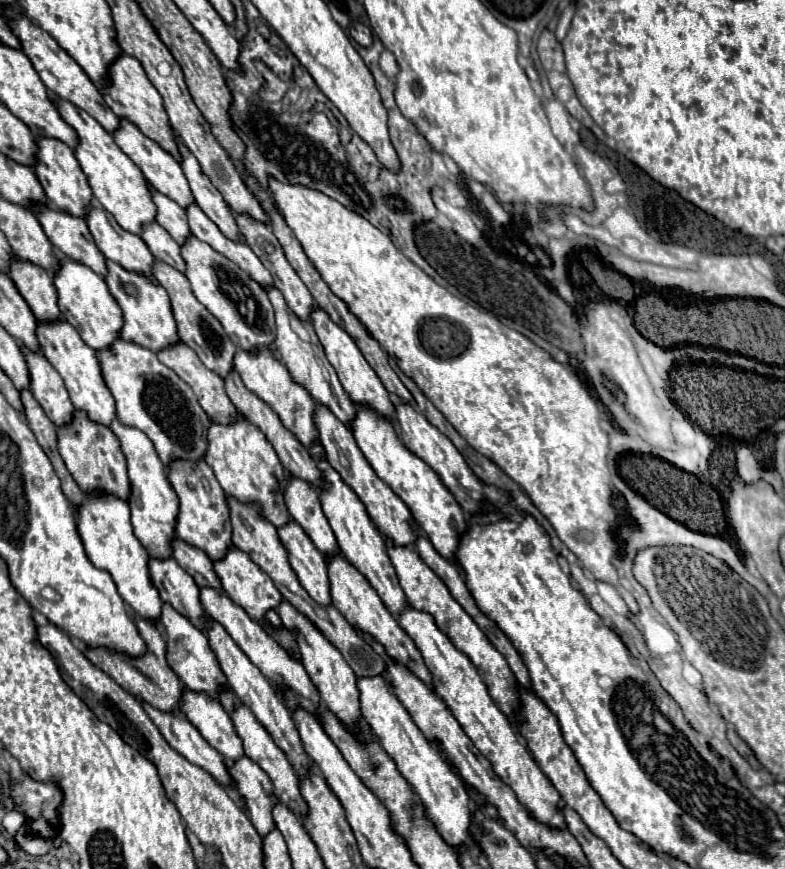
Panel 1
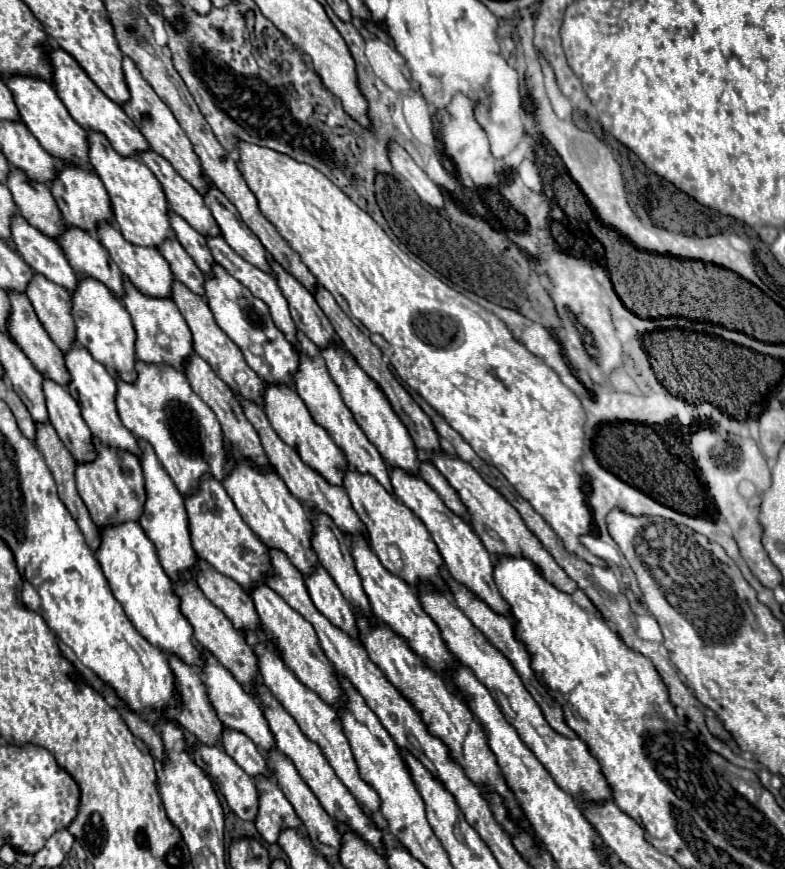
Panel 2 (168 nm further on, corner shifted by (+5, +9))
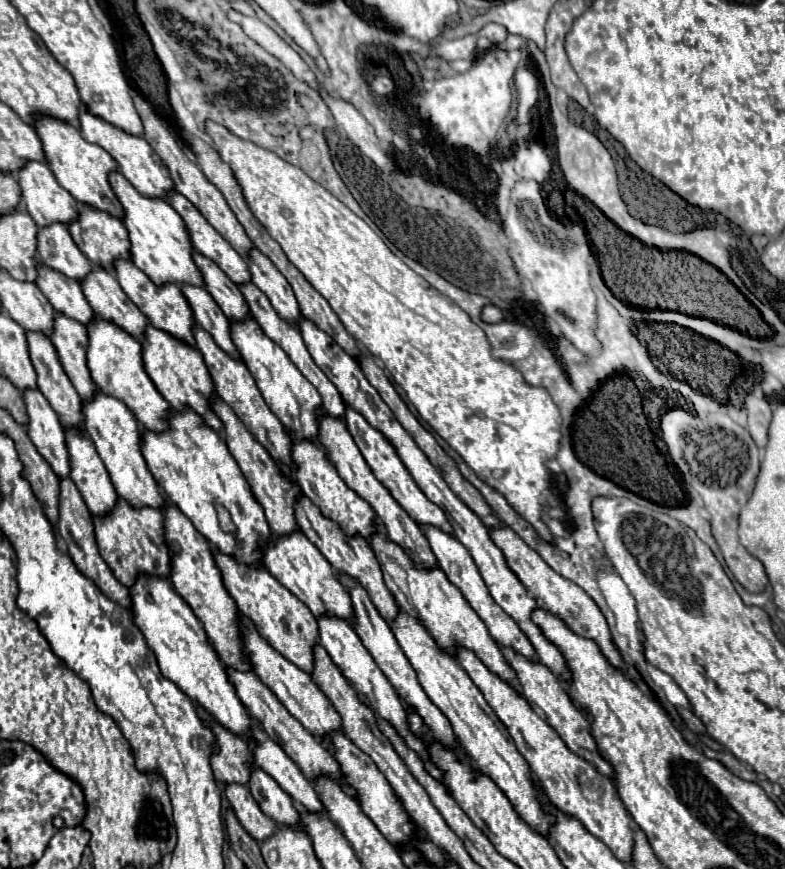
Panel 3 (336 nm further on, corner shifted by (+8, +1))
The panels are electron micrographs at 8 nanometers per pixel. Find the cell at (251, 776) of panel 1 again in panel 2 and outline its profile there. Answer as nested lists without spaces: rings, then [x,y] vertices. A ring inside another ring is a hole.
[[[258,776],[254,778],[254,782],[260,792],[260,810],[256,818],[256,828],[268,844],[278,844],[280,830],[284,828],[304,830],[304,824],[296,816],[292,804],[286,800],[286,796],[282,794],[274,780]]]

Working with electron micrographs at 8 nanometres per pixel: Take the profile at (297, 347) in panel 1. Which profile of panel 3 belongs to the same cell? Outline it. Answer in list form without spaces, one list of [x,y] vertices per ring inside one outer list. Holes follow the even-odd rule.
[[[323,414],[323,416],[319,418],[317,442],[325,448],[329,460],[333,462],[333,466],[337,468],[337,472],[341,474],[341,478],[345,480],[345,484],[347,484],[351,490],[357,490],[357,494],[361,494],[361,498],[365,498],[365,500],[373,506],[373,510],[375,510],[377,518],[381,520],[381,524],[385,526],[389,538],[393,538],[393,542],[405,546],[405,550],[409,550],[409,554],[413,554],[413,558],[417,558],[417,562],[433,562],[433,566],[437,566],[437,560],[435,560],[435,556],[433,556],[433,552],[431,552],[431,548],[429,548],[429,542],[427,542],[427,538],[423,536],[421,528],[419,528],[417,522],[399,506],[399,502],[391,496],[391,492],[375,478],[375,474],[373,474],[371,468],[367,466],[363,454],[359,452],[357,444],[353,442],[353,438],[351,438],[345,422],[343,422],[341,418]]]

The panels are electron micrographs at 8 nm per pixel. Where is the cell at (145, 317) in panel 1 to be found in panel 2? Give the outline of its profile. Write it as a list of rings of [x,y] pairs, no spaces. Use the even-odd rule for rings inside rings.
[[[126,278],[126,294],[122,298],[128,314],[132,316],[132,324],[136,330],[136,358],[144,364],[168,364],[174,370],[184,370],[184,364],[192,356],[192,334],[188,330],[188,324],[184,322],[180,310],[176,304],[168,298],[150,298],[140,294]]]

